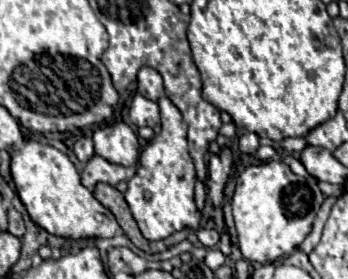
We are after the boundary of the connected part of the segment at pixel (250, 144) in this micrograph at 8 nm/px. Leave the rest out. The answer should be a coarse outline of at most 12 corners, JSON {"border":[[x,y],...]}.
{"border":[[246,132],[238,140],[242,154],[258,150],[258,136]]}

